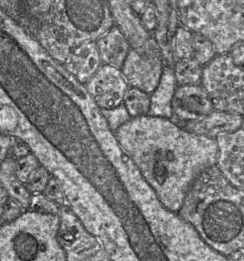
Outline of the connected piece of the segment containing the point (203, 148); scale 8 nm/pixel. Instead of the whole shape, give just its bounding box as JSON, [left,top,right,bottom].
[114,114,217,213]

